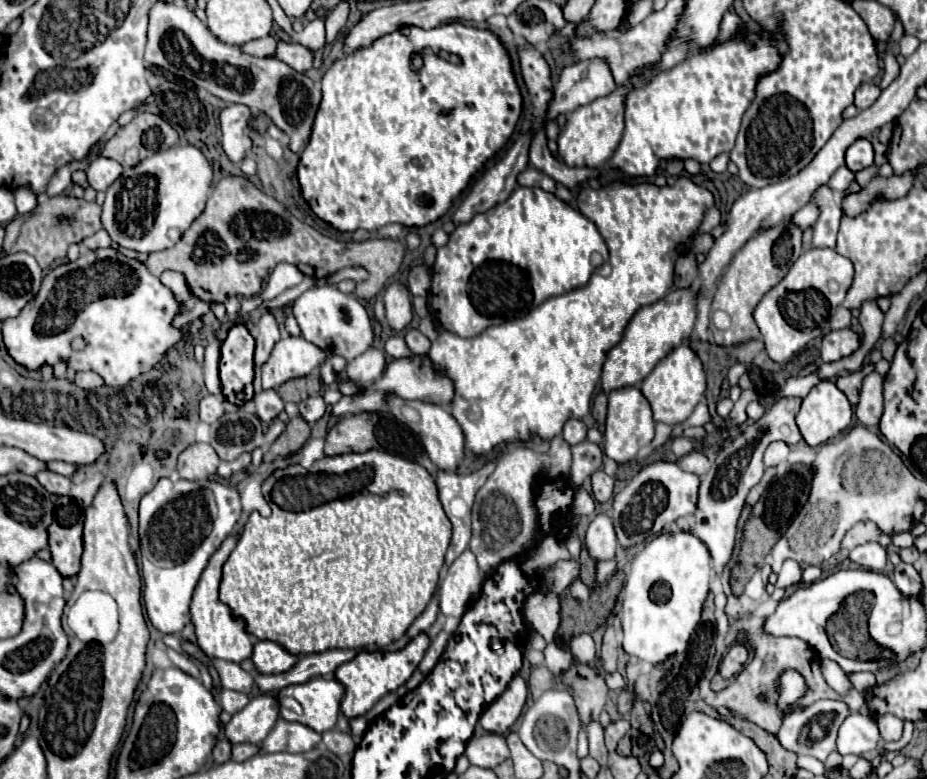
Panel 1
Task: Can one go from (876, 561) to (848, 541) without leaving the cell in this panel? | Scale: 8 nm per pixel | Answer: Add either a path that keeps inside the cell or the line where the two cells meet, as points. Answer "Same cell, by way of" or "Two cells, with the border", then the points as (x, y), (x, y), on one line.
Two cells, with the border (850, 551), (853, 548), (860, 546), (861, 544), (866, 544), (872, 541), (881, 543), (884, 547), (887, 548)

